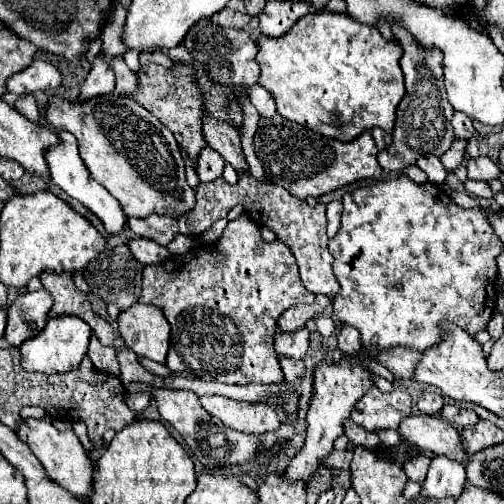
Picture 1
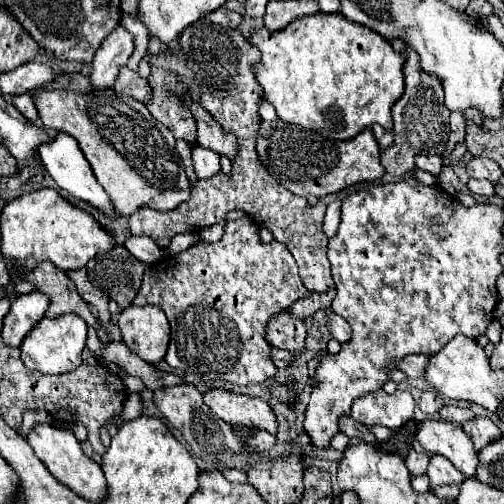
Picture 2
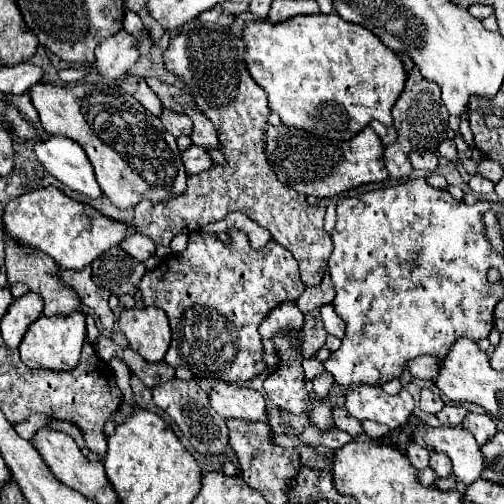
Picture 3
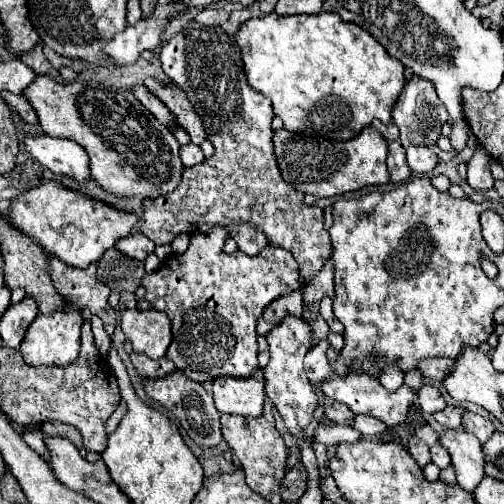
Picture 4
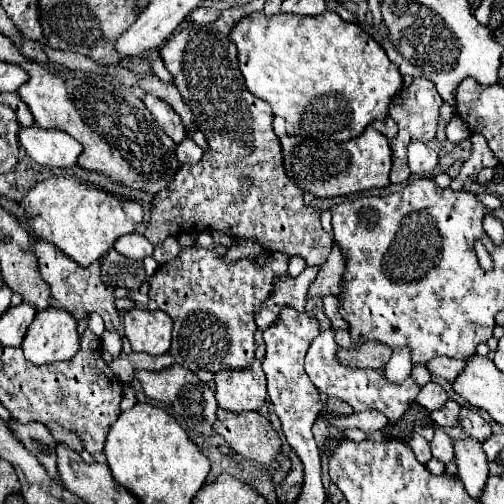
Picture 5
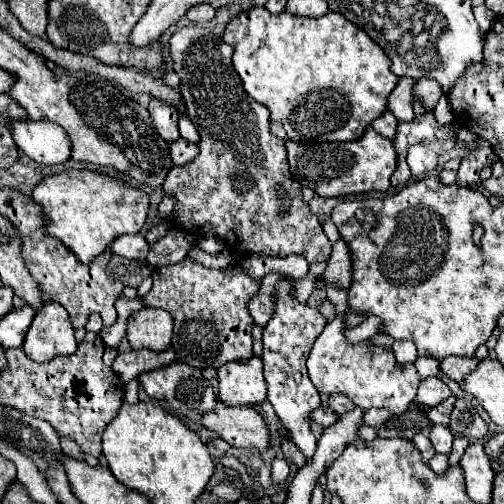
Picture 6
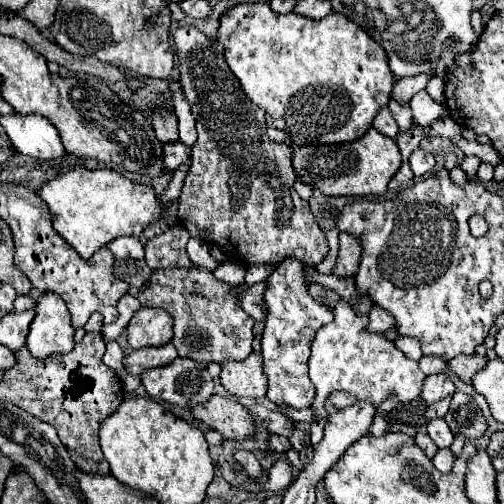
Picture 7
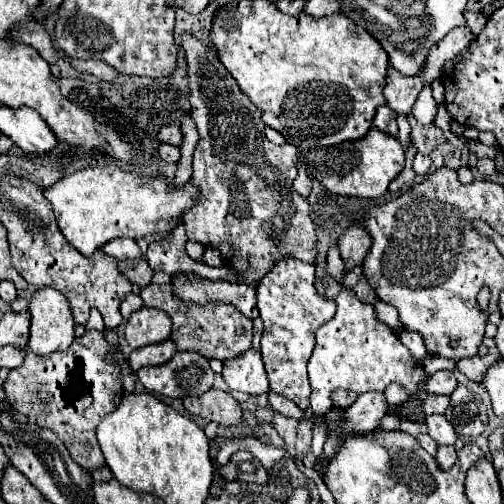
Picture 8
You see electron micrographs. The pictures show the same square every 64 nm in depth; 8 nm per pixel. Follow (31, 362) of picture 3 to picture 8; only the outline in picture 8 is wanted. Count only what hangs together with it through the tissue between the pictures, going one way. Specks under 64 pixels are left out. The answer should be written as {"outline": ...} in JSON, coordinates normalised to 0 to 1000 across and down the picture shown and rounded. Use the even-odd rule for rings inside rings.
{"outline":[[[79,571],[63,583],[60,591],[60,675],[56,675],[56,690],[67,702],[99,702],[111,694],[131,694],[143,675],[147,675],[147,635],[139,623],[139,603],[131,595],[131,587],[107,571]]]}

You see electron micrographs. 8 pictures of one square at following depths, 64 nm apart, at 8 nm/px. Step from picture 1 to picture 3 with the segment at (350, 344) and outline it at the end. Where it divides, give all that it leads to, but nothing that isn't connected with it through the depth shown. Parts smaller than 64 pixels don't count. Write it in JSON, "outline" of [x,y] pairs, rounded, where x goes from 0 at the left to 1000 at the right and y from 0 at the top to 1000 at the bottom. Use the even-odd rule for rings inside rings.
{"outline":[[[643,603],[643,607],[635,607],[635,627],[639,627],[639,635],[643,635],[643,647],[647,647],[647,659],[651,663],[663,663],[663,667],[671,667],[671,671],[679,671],[683,667],[683,639],[663,623],[663,615],[659,615],[659,603]]]}

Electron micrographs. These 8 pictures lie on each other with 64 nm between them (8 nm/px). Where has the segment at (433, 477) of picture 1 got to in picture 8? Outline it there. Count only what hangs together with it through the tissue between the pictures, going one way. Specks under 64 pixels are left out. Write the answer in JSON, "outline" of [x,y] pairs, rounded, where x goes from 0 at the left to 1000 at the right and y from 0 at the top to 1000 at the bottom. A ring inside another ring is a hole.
{"outline":[[[857,821],[845,825],[845,845],[849,845],[849,861],[877,885],[877,881],[901,881],[905,877],[905,857],[901,849],[889,841],[885,825],[877,821]]]}

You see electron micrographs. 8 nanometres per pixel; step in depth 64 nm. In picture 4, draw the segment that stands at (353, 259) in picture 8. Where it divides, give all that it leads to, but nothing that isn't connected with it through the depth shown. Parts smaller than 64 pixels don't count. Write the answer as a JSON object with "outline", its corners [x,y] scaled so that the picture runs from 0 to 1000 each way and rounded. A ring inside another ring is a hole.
{"outline":[[[651,516],[643,532],[607,563],[603,571],[603,603],[615,607],[623,599],[635,599],[639,591],[663,591],[663,524]]]}

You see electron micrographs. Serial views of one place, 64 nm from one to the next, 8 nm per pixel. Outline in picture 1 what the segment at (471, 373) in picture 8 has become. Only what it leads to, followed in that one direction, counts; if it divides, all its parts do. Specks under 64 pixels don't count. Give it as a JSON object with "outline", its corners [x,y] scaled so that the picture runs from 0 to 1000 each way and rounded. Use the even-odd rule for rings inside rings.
{"outline":[[[774,690],[766,698],[758,698],[750,706],[750,714],[774,734],[782,738],[790,750],[817,750],[817,738],[825,734],[829,718],[837,714],[837,698],[821,698],[813,690]]]}

